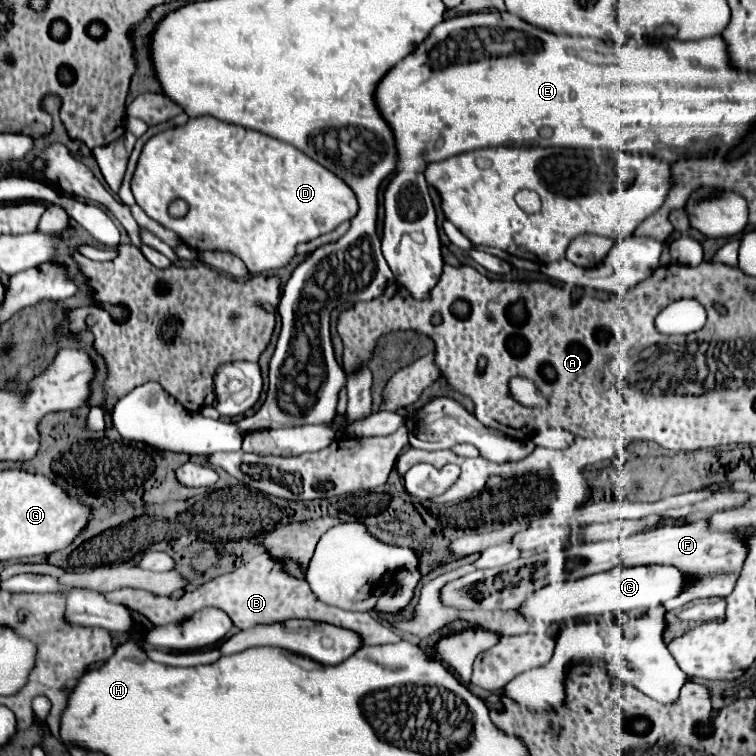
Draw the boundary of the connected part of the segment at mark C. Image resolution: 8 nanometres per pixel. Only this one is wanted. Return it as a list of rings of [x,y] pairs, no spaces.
[[[640,565],[640,567],[614,567],[606,573],[590,575],[578,581],[568,581],[560,585],[548,585],[534,593],[522,607],[520,613],[528,617],[538,617],[546,623],[560,623],[564,619],[586,619],[586,617],[600,617],[604,613],[634,613],[642,615],[650,607],[664,605],[668,599],[680,595],[692,575],[682,573],[672,565]]]

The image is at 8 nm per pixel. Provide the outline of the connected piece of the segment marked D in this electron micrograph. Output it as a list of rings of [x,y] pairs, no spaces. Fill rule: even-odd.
[[[194,117],[188,119],[186,125],[170,127],[152,137],[138,159],[132,177],[132,193],[136,203],[152,219],[178,233],[194,251],[230,251],[246,263],[252,275],[284,267],[294,257],[298,243],[330,233],[342,221],[350,221],[358,211],[352,189],[332,171],[304,157],[300,149],[266,137],[260,131],[224,123],[214,117]],[[174,199],[184,199],[190,205],[186,217],[172,219],[168,215],[168,205]]]

